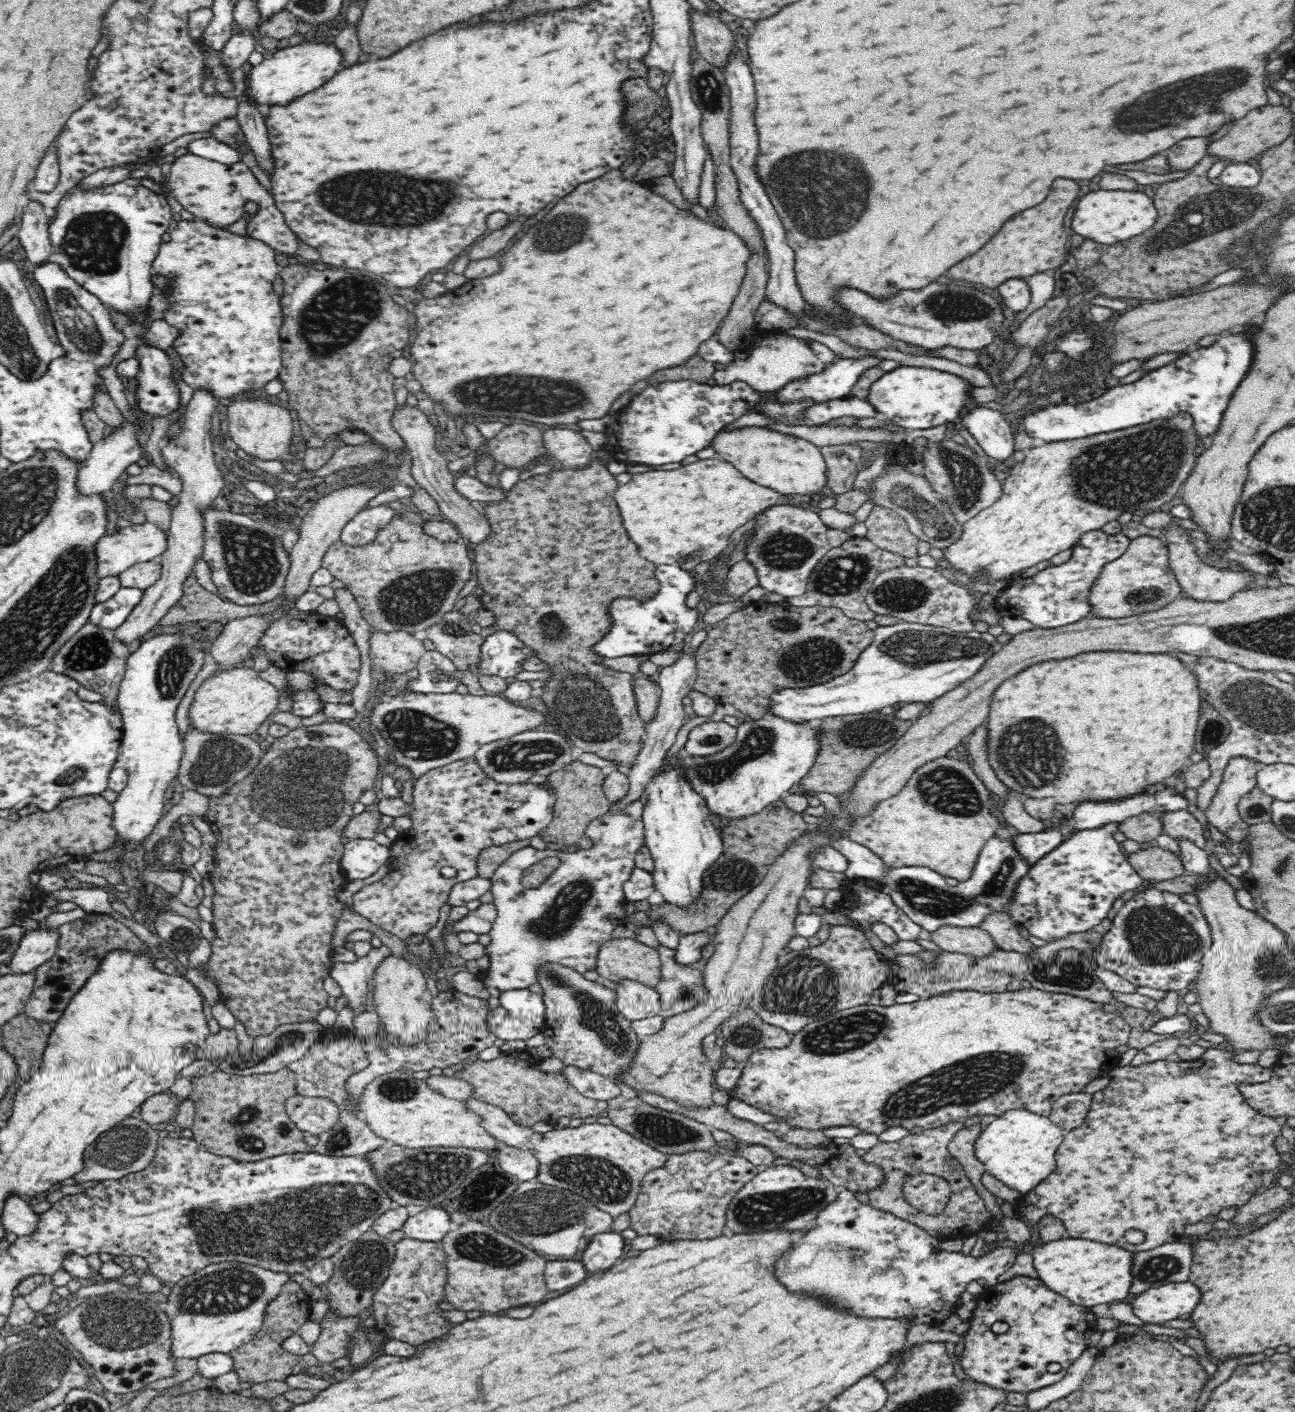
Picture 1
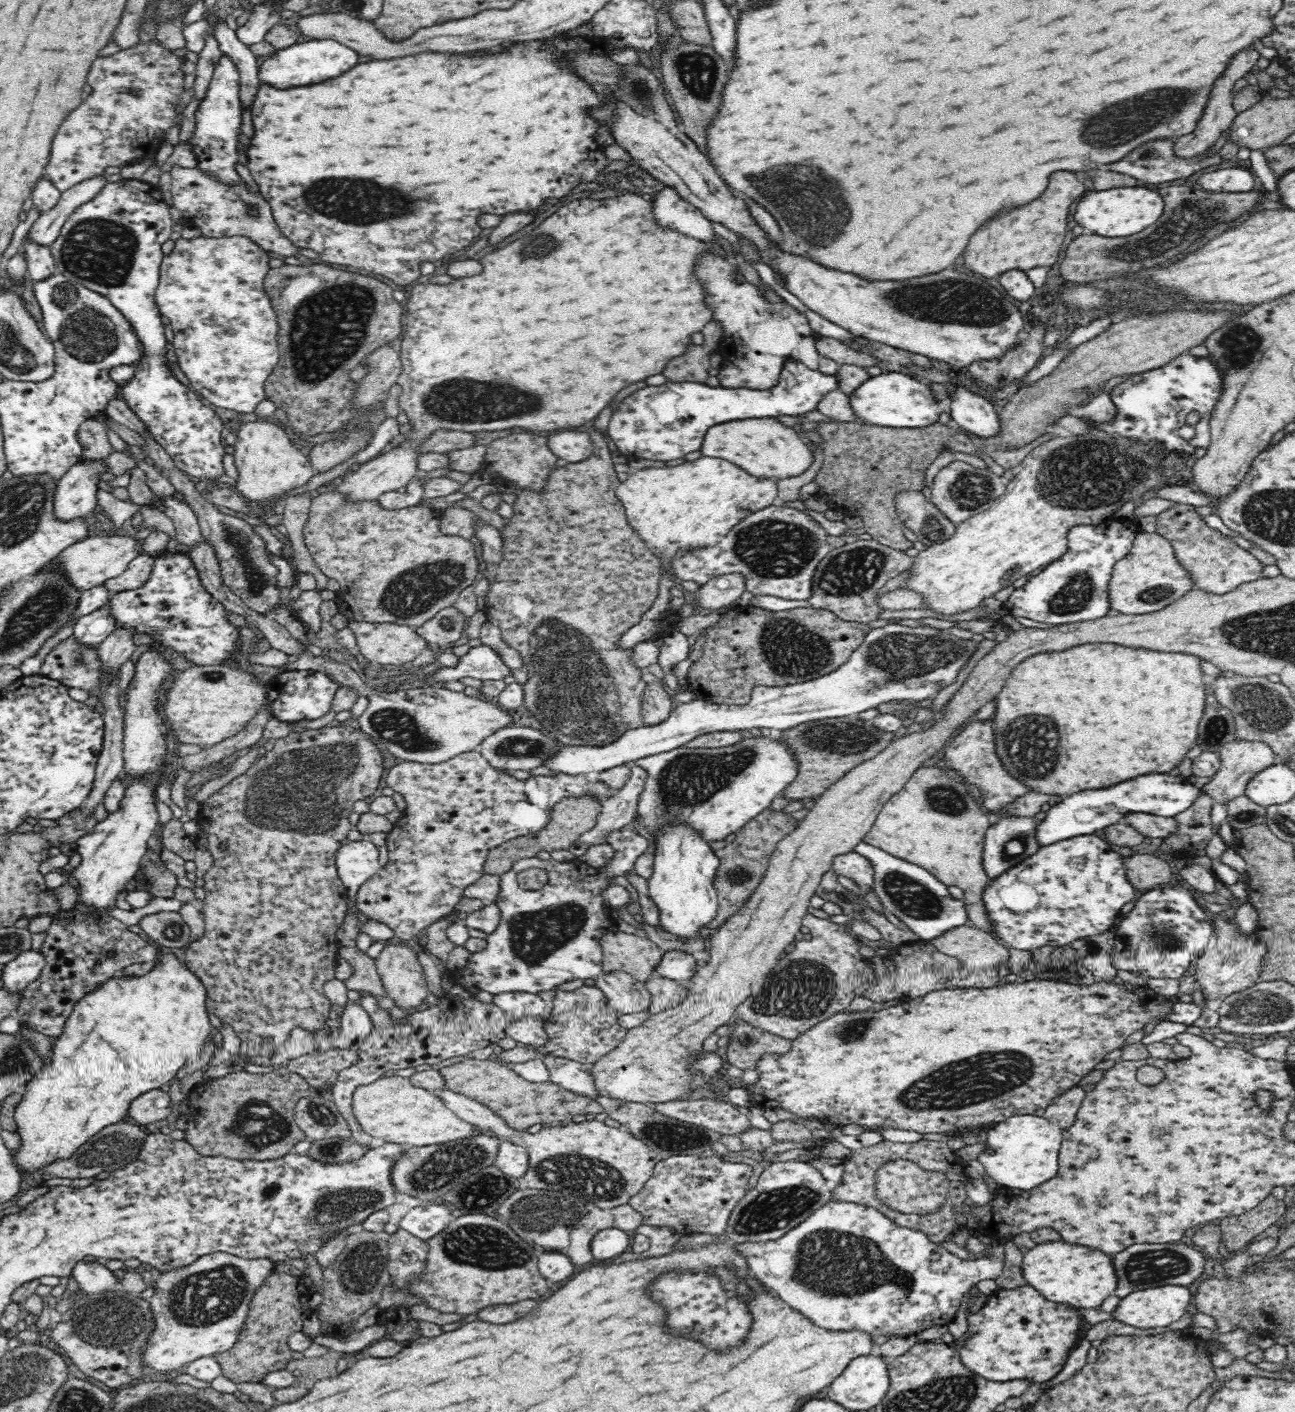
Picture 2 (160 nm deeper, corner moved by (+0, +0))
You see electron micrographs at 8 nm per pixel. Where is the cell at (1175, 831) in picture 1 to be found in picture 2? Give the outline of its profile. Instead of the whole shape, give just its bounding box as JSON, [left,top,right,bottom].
[1120,812,1176,842]

